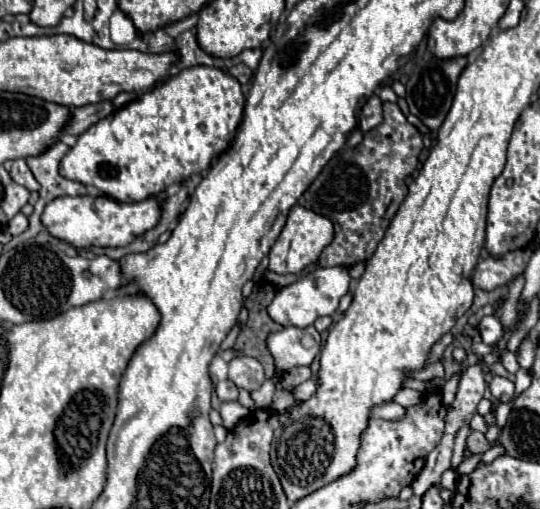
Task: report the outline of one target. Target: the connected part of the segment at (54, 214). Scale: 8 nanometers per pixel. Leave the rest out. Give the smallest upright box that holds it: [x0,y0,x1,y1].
[42,195,160,249]

